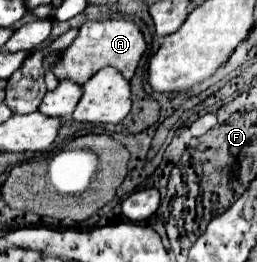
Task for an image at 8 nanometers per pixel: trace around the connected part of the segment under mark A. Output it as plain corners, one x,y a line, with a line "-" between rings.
96,20
96,22
84,22
80,26
80,32
76,36
76,40
60,52
60,60
56,64
52,64
52,74
64,82
76,82
76,84
84,84
92,74
96,74
100,68
104,66
114,66
116,70
120,70
120,74
130,80
142,54
146,50
146,42
142,32
138,30
138,26
130,20

